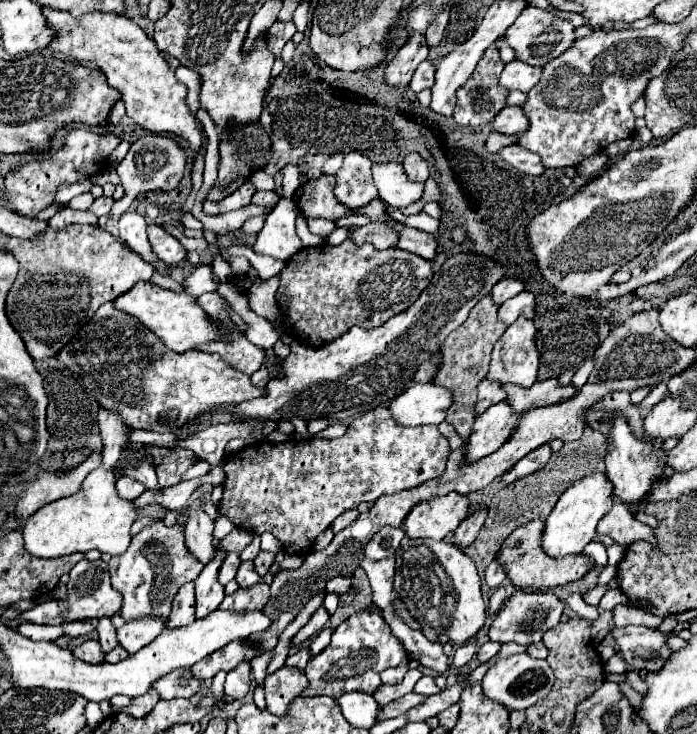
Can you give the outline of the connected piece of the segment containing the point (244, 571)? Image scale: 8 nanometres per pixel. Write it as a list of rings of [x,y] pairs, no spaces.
[[[241,562],[239,566],[239,572],[235,576],[235,580],[239,582],[241,588],[251,588],[253,584],[259,584],[259,582],[265,582],[270,585],[276,573],[268,574],[268,578],[261,578],[255,568],[253,568],[253,562]]]

